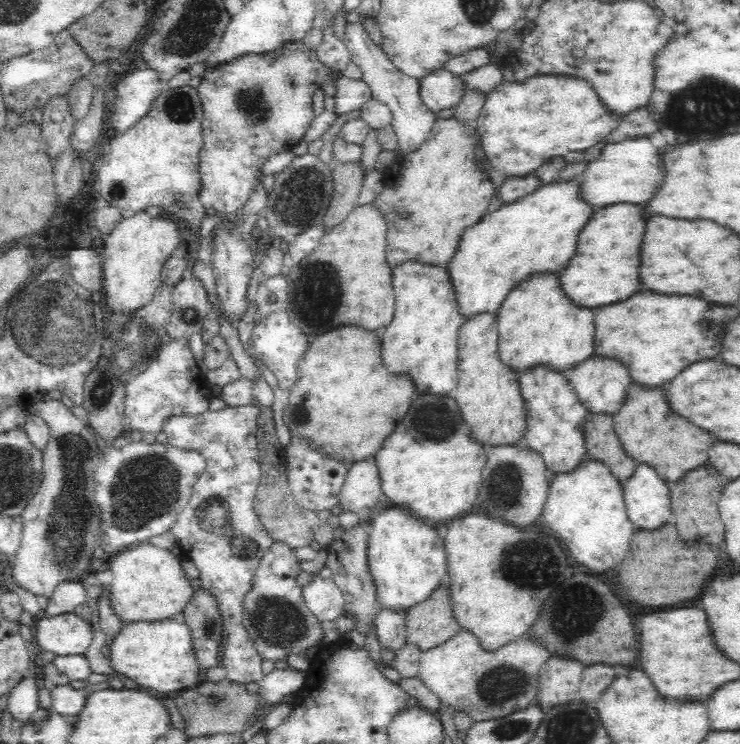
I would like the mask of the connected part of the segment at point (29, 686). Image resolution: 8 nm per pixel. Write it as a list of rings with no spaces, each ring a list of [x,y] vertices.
[[[33,674],[27,675],[10,690],[7,708],[16,720],[30,722],[32,713],[38,709],[37,690],[38,686]]]

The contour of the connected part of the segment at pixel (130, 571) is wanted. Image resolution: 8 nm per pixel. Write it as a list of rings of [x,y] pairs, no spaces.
[[[149,543],[136,549],[123,549],[109,556],[108,570],[112,574],[107,599],[109,608],[120,619],[121,626],[134,622],[162,622],[180,614],[193,591],[189,578],[181,567],[181,558],[164,552]]]

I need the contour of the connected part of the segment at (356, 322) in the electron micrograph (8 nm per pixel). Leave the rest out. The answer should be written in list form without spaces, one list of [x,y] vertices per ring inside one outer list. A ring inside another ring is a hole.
[[[372,204],[360,209],[355,208],[340,224],[327,229],[310,256],[304,258],[297,265],[295,264],[283,276],[287,284],[286,313],[289,323],[307,338],[308,345],[313,339],[324,336],[336,328],[356,326],[356,328],[362,328],[368,332],[378,332],[382,328],[388,328],[392,316],[394,316],[395,294],[393,285],[390,286],[392,274],[388,272],[385,261],[386,235],[384,221],[381,220],[378,211],[372,209]]]

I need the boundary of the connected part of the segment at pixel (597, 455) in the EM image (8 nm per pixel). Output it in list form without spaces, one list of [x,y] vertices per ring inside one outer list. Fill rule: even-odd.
[[[587,414],[584,440],[588,461],[601,462],[622,485],[632,478],[637,464],[626,457],[613,429],[613,418]]]

